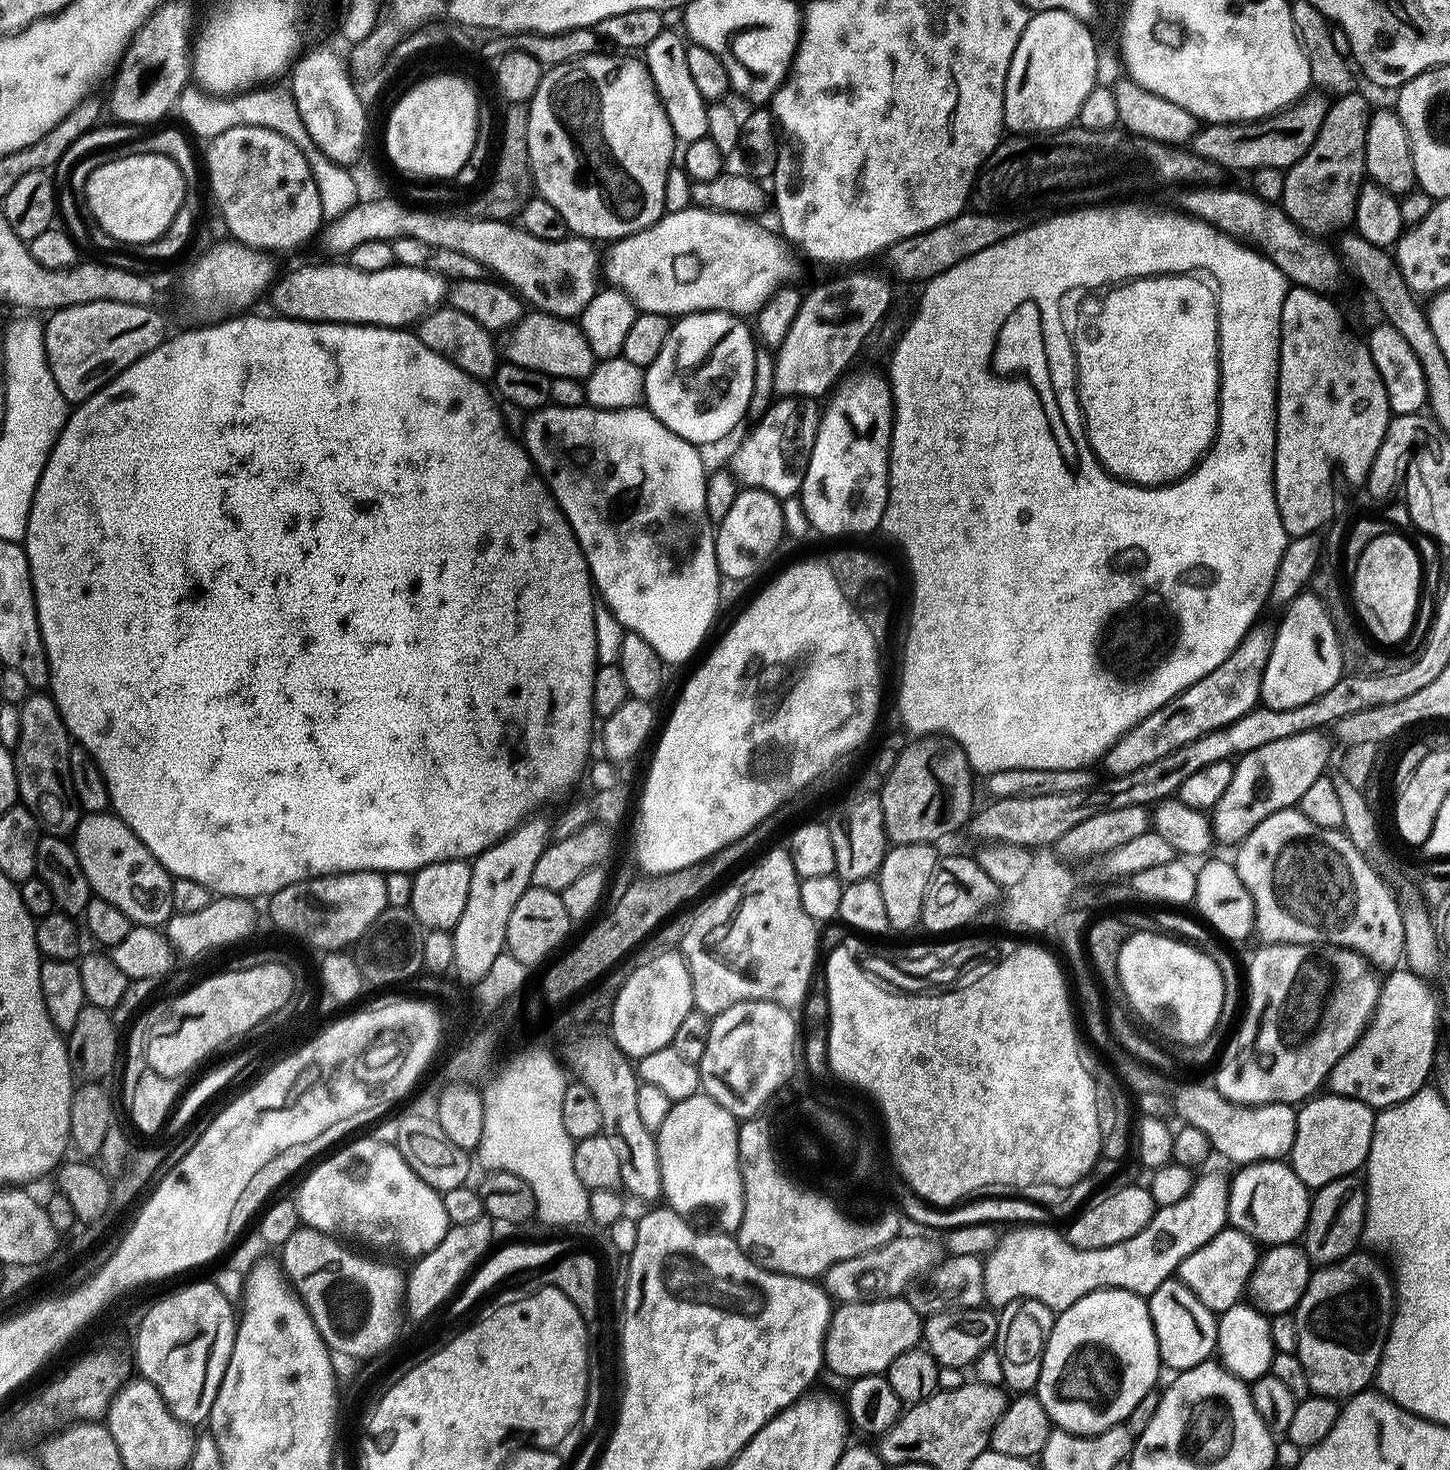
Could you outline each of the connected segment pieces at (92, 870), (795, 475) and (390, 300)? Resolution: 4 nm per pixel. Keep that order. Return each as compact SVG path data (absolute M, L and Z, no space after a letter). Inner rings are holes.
M94 812L81 815L74 833L74 847L78 854L78 862L82 866L82 874L86 874L88 885L99 899L110 902L126 914L136 926L164 926L172 919L172 881L173 877L154 858L152 851L140 841L126 826L126 822L115 814L108 812Z
M785 395L755 423L752 434L732 456L730 471L744 488L760 488L771 496L795 497L804 485L804 475L820 429L822 408L811 396Z
M348 262L332 263L336 264L308 264L305 268L296 268L293 272L286 273L285 276L283 273L270 288L272 304L280 311L277 313L290 320L306 320L326 324L367 324L381 328L403 329L408 326L408 323L411 325L417 321L428 309L441 303L441 277L427 267L393 266L386 270L367 272L352 267Z

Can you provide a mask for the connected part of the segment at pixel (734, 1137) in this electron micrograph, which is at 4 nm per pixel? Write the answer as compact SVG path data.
M697 1094L673 1103L670 1114L666 1114L666 1122L662 1122L655 1137L660 1163L660 1187L663 1199L668 1199L665 1200L667 1207L685 1218L691 1217L691 1212L709 1212L720 1223L721 1233L739 1232L744 1213L744 1183L740 1177L737 1117L718 1106L718 1102L709 1096Z

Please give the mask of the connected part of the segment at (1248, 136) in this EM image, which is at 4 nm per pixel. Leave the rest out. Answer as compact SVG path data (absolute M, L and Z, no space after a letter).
M1309 90L1299 99L1265 116L1263 120L1249 120L1247 122L1233 122L1230 124L1213 124L1201 127L1190 141L1191 151L1202 158L1214 162L1221 170L1228 168L1261 168L1274 166L1275 168L1289 169L1297 164L1310 150L1314 138L1318 138L1318 130L1322 130L1322 122L1328 113L1329 97L1322 93Z

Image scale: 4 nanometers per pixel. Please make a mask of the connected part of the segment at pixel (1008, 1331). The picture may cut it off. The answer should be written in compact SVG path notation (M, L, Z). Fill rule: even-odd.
M1011 1300L1008 1304L1003 1305L999 1312L1000 1321L996 1324L994 1347L1002 1362L1004 1384L1013 1393L1031 1393L1042 1374L1042 1358L1054 1323L1053 1309L1037 1300Z

